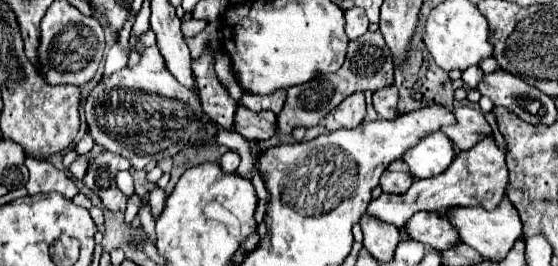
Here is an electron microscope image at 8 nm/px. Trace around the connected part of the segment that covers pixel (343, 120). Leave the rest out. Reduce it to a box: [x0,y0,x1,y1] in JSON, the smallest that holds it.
[326,92,366,132]

